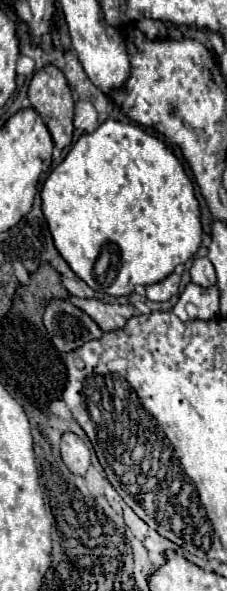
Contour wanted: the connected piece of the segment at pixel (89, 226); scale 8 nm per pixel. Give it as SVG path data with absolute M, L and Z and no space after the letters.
M106 119L94 133L84 133L66 159L50 173L42 187L42 213L54 245L70 269L96 293L130 297L136 285L164 281L180 263L186 263L202 241L198 201L192 181L166 145L138 125Z

